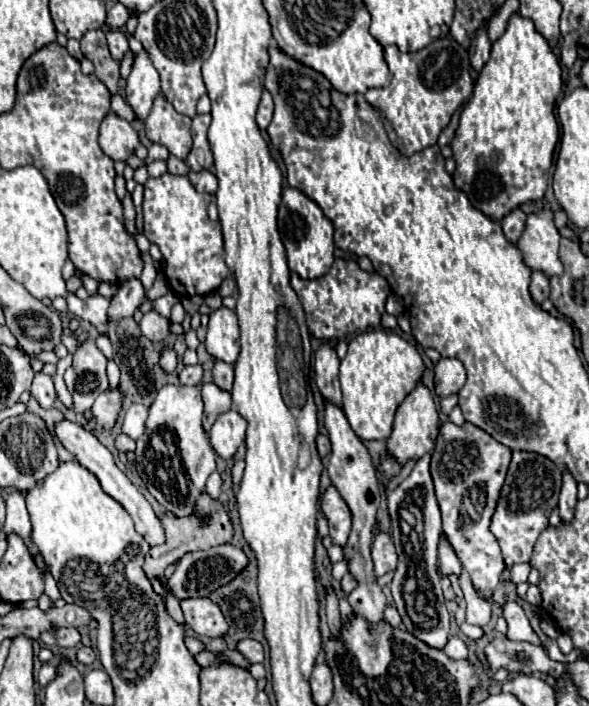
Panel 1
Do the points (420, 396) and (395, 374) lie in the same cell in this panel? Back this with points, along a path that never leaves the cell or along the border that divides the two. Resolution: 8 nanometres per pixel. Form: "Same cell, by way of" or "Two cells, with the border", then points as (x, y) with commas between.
Two cells, with the border (386, 440), (392, 433), (394, 416), (398, 406), (421, 382)

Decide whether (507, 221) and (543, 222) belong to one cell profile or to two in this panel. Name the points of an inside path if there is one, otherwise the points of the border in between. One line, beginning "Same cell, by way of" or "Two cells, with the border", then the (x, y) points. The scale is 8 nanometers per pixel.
Two cells, with the border (515, 244), (517, 242), (517, 239), (521, 236), (521, 231), (524, 230), (527, 212)

